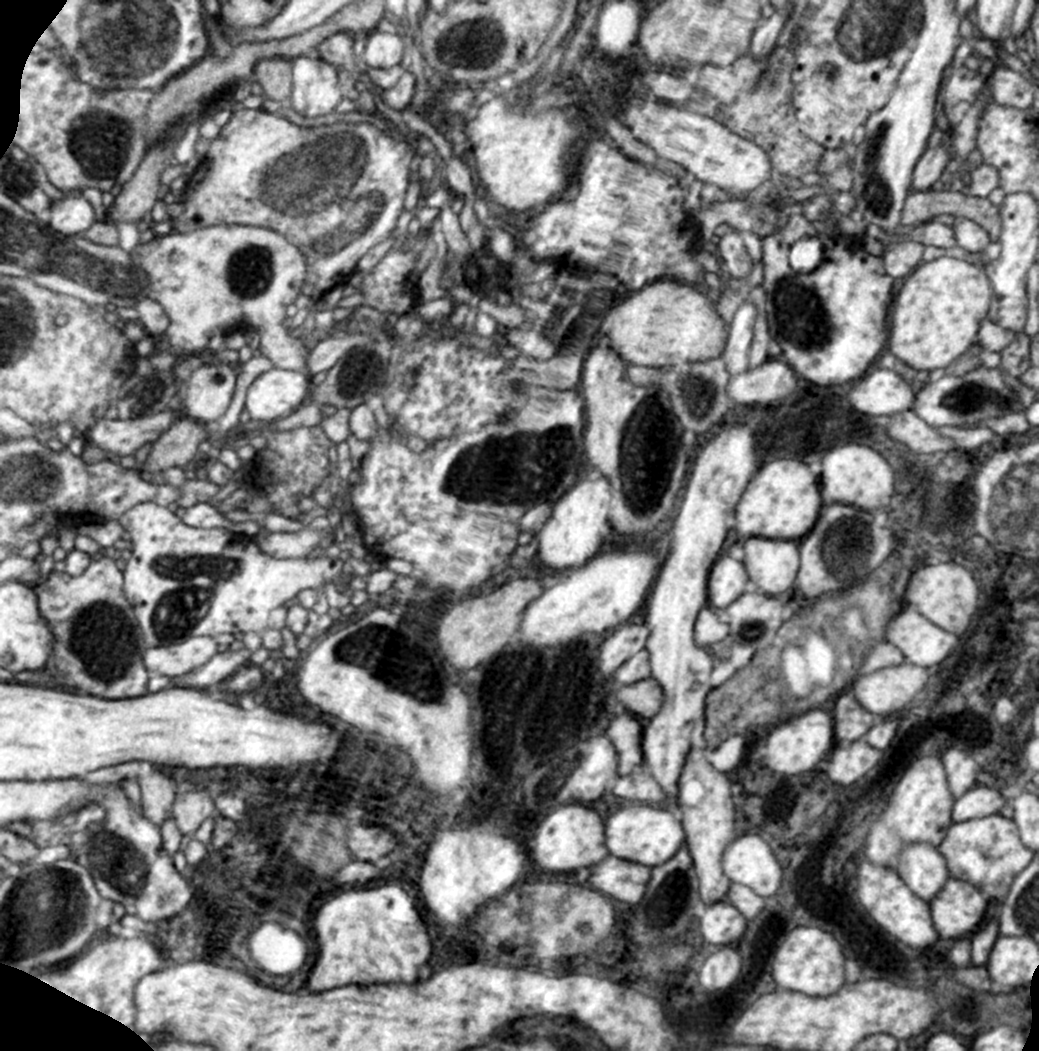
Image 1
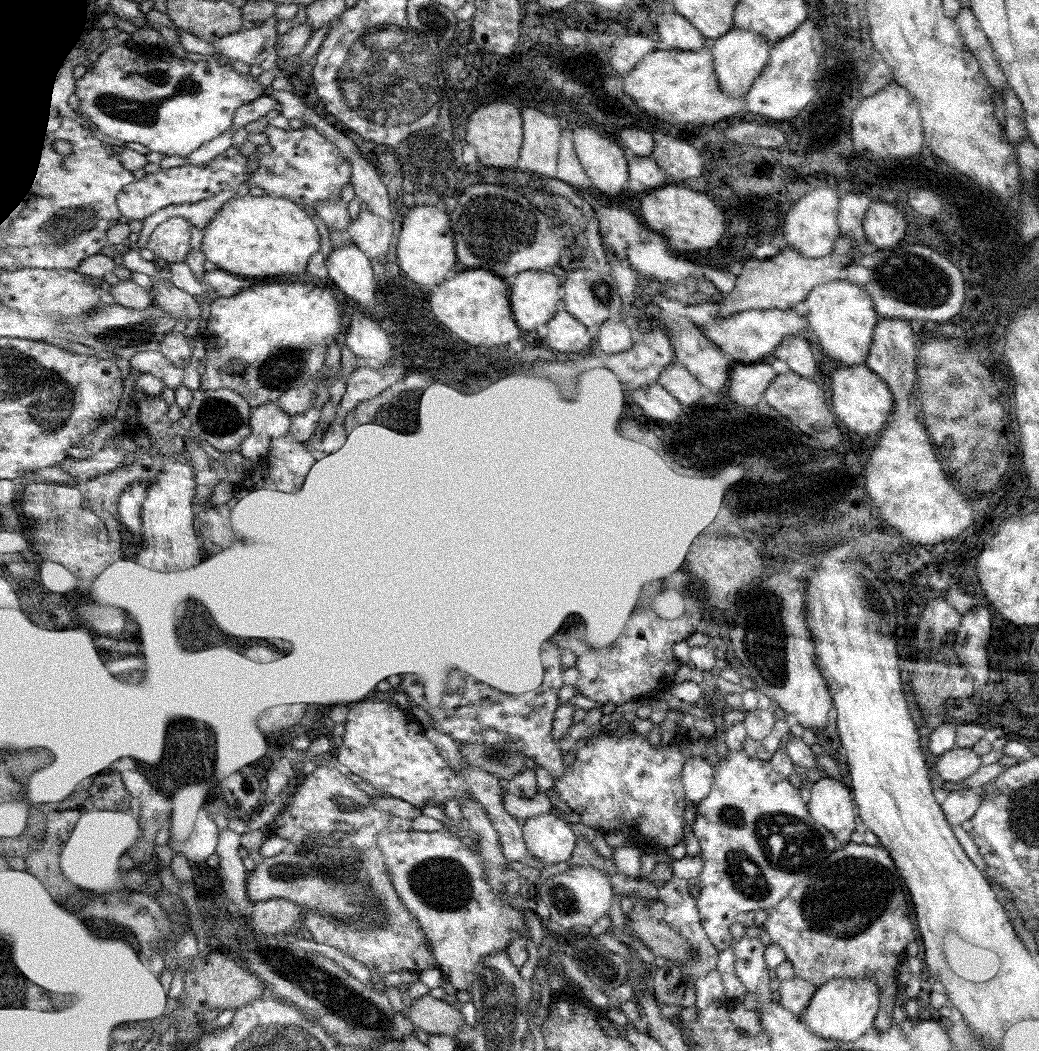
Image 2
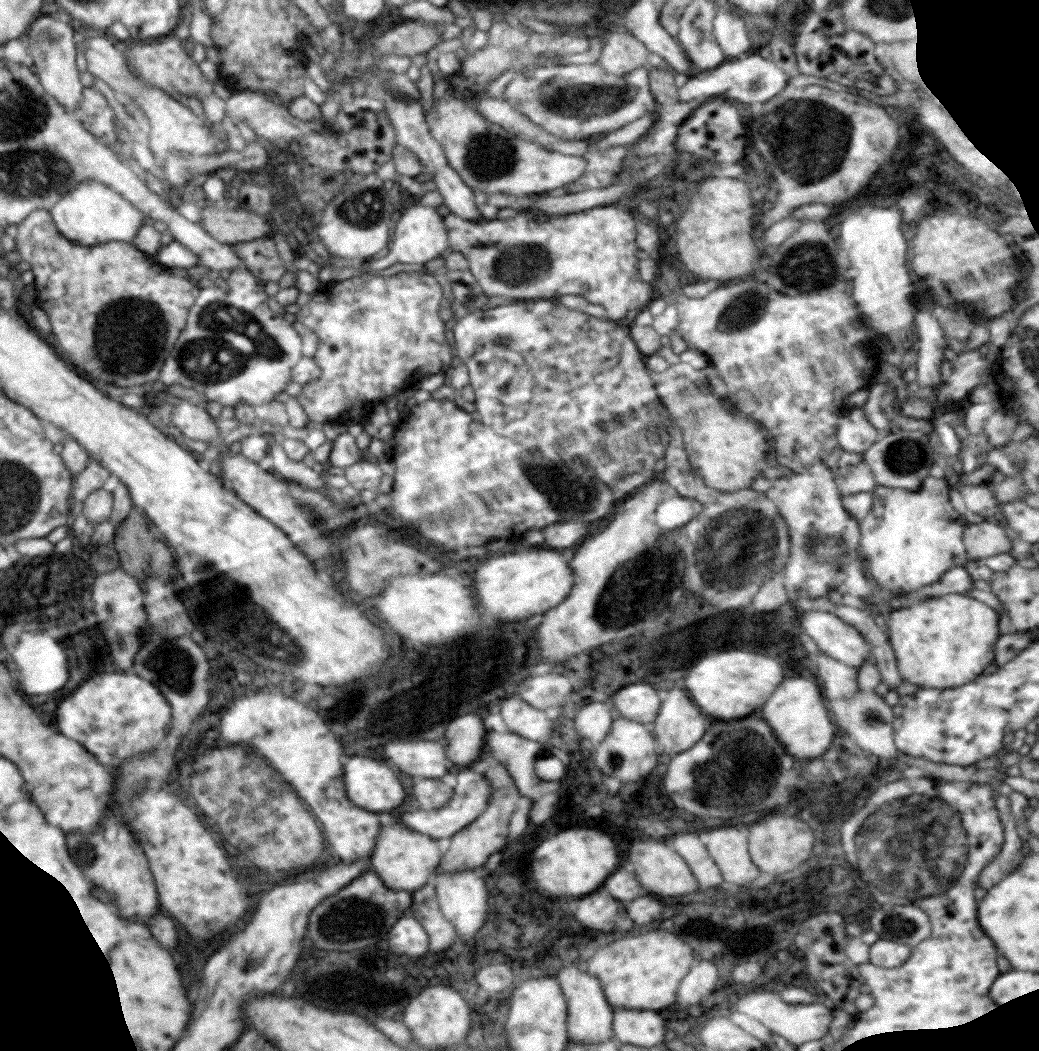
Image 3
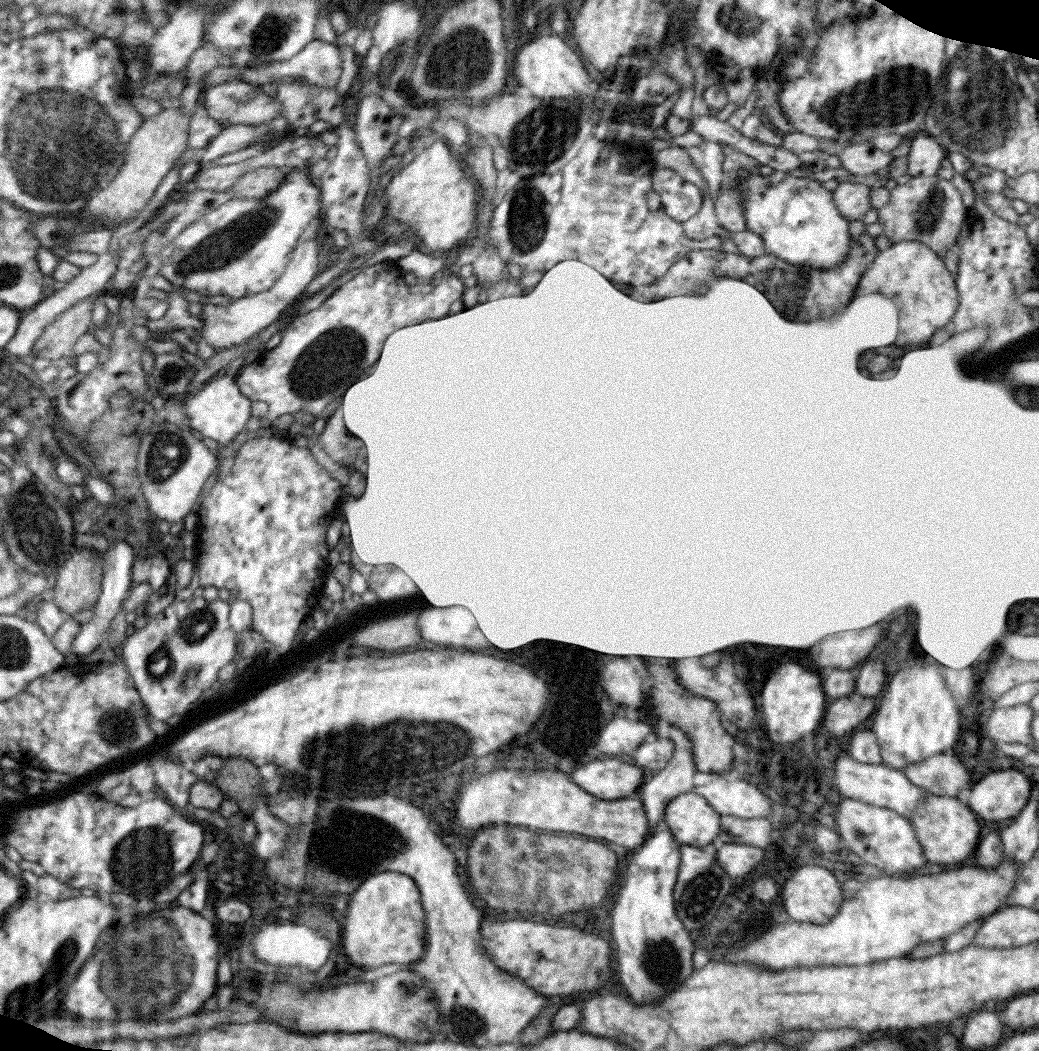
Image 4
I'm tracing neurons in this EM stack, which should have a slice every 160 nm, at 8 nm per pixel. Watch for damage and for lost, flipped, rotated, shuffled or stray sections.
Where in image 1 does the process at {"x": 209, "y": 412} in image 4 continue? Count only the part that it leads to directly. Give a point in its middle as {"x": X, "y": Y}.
{"x": 273, "y": 393}

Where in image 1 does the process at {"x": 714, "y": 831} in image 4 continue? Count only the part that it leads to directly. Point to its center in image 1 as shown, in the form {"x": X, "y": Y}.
{"x": 647, "y": 835}

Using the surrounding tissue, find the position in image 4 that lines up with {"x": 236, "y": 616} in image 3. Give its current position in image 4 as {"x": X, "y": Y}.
{"x": 372, "y": 756}

